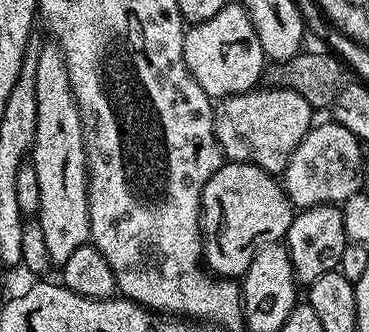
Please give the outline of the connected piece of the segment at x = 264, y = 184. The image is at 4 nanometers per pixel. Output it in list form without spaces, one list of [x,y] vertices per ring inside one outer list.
[[[226,161],[202,192],[202,255],[205,268],[211,273],[227,279],[245,277],[252,259],[256,259],[258,250],[266,245],[279,244],[285,238],[288,227],[292,227],[295,206],[286,198],[282,182],[275,174],[264,171],[252,163]]]

